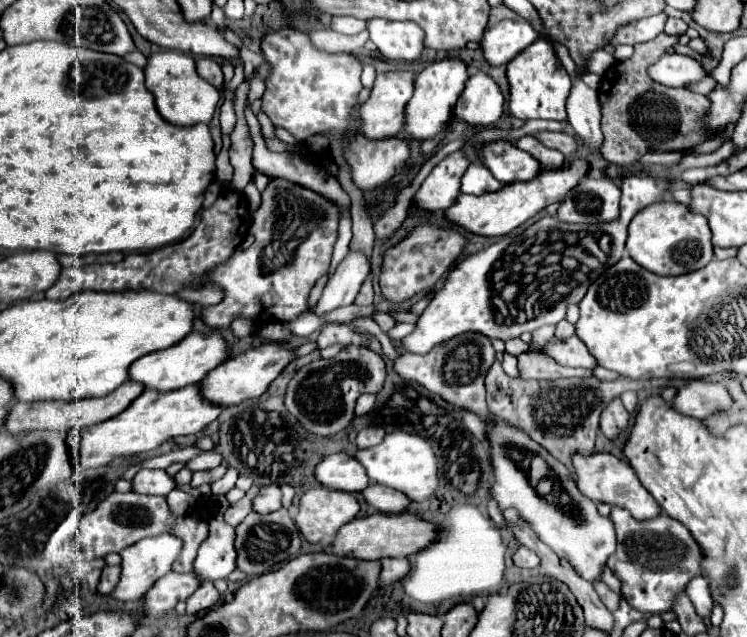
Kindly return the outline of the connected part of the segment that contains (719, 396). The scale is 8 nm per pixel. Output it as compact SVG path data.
M695 379L681 387L673 401L673 409L697 419L717 415L719 411L727 411L727 407L731 407L731 395L727 387L719 381L703 379Z

